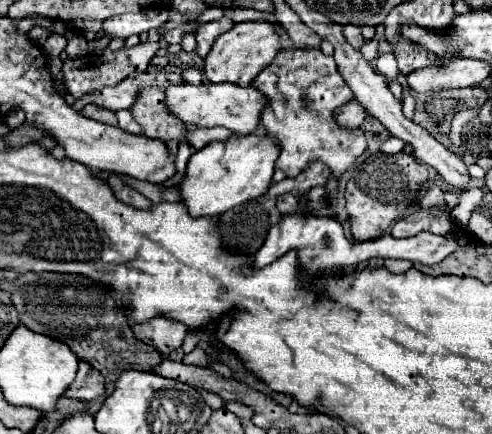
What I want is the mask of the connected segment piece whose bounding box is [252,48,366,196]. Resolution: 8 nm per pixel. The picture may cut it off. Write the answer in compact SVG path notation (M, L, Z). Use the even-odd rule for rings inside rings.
M288 48L280 50L270 66L266 66L254 82L260 92L272 96L272 104L262 112L260 120L266 128L266 134L280 144L280 156L276 168L286 176L298 176L310 162L320 160L330 168L330 178L326 182L326 192L334 196L338 192L340 176L356 162L358 156L366 150L364 132L344 130L334 124L334 110L352 100L352 90L344 84L336 62L332 56L324 56L320 48ZM308 98L308 104L302 100Z

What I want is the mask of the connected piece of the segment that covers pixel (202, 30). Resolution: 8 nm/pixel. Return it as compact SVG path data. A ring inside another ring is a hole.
M222 16L220 20L202 22L200 28L196 30L196 42L198 42L196 54L202 56L202 58L206 58L206 54L210 52L210 48L212 48L212 44L214 44L214 40L216 40L220 34L228 32L232 26L234 26L234 22L232 22L230 18L226 18L226 16Z

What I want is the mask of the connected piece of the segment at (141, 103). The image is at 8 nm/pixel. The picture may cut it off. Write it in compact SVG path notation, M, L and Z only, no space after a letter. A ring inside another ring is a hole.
M146 88L130 108L134 120L142 126L144 136L158 138L166 144L168 152L176 156L180 140L186 140L186 126L166 108L164 92L158 88Z

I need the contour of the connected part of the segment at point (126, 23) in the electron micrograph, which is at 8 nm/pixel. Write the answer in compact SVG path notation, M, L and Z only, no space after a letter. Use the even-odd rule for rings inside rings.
M138 12L122 14L102 22L102 30L108 38L128 38L132 34L142 34L151 28L159 28L170 20L168 12Z

